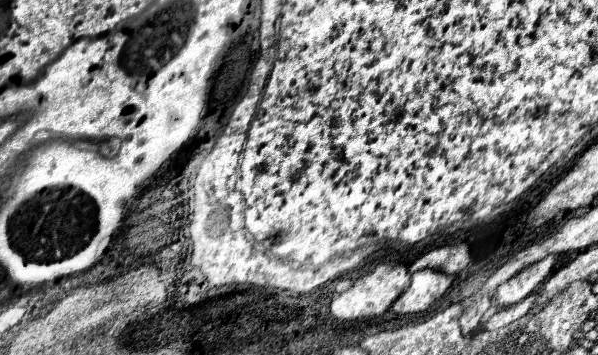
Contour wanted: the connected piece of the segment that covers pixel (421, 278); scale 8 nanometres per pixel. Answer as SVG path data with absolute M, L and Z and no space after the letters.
M430 268L414 272L408 290L402 292L398 300L392 304L392 312L414 314L428 310L450 288L452 280L452 276L446 276Z

